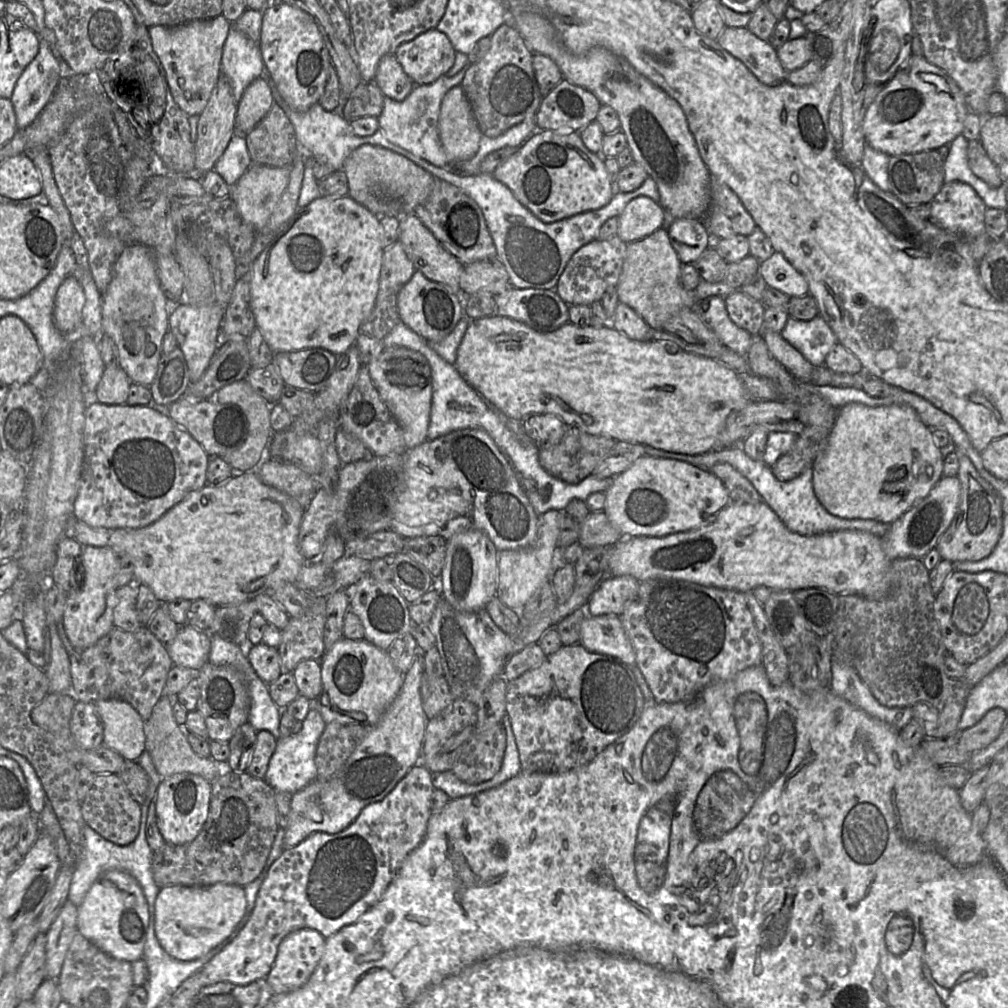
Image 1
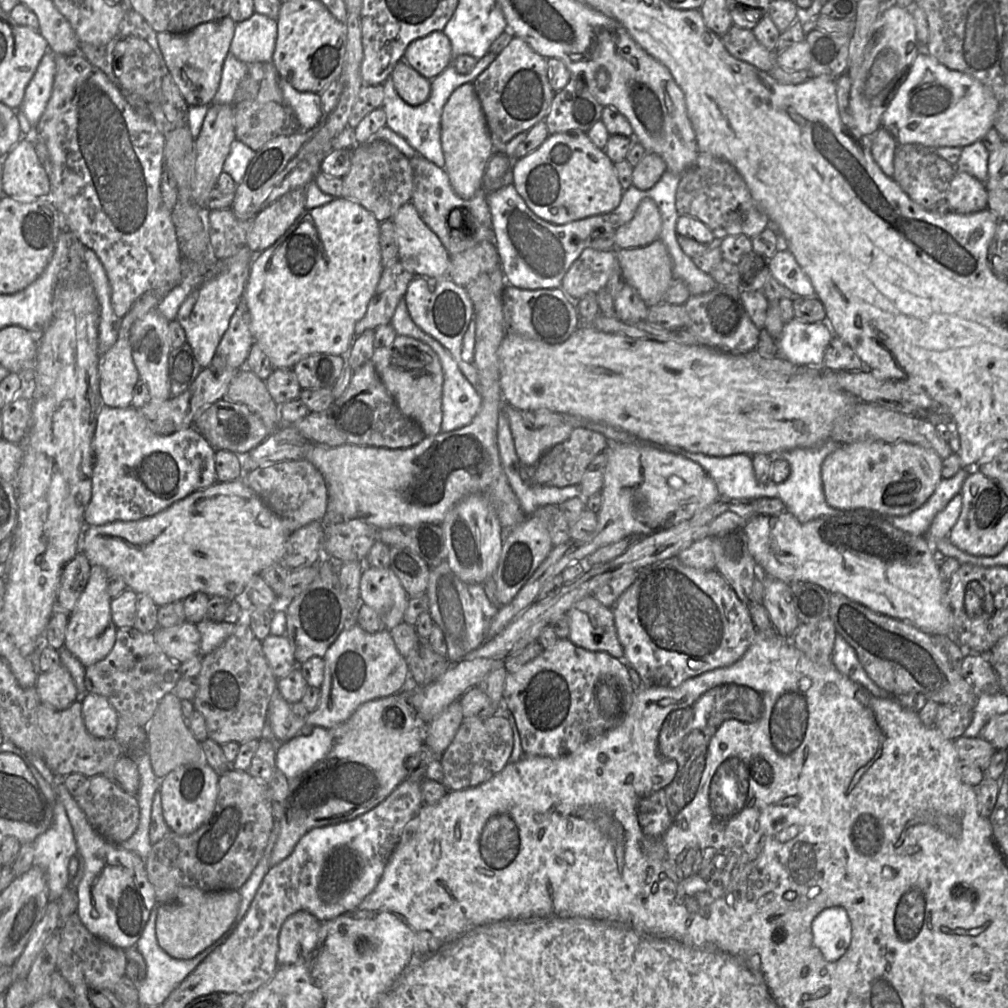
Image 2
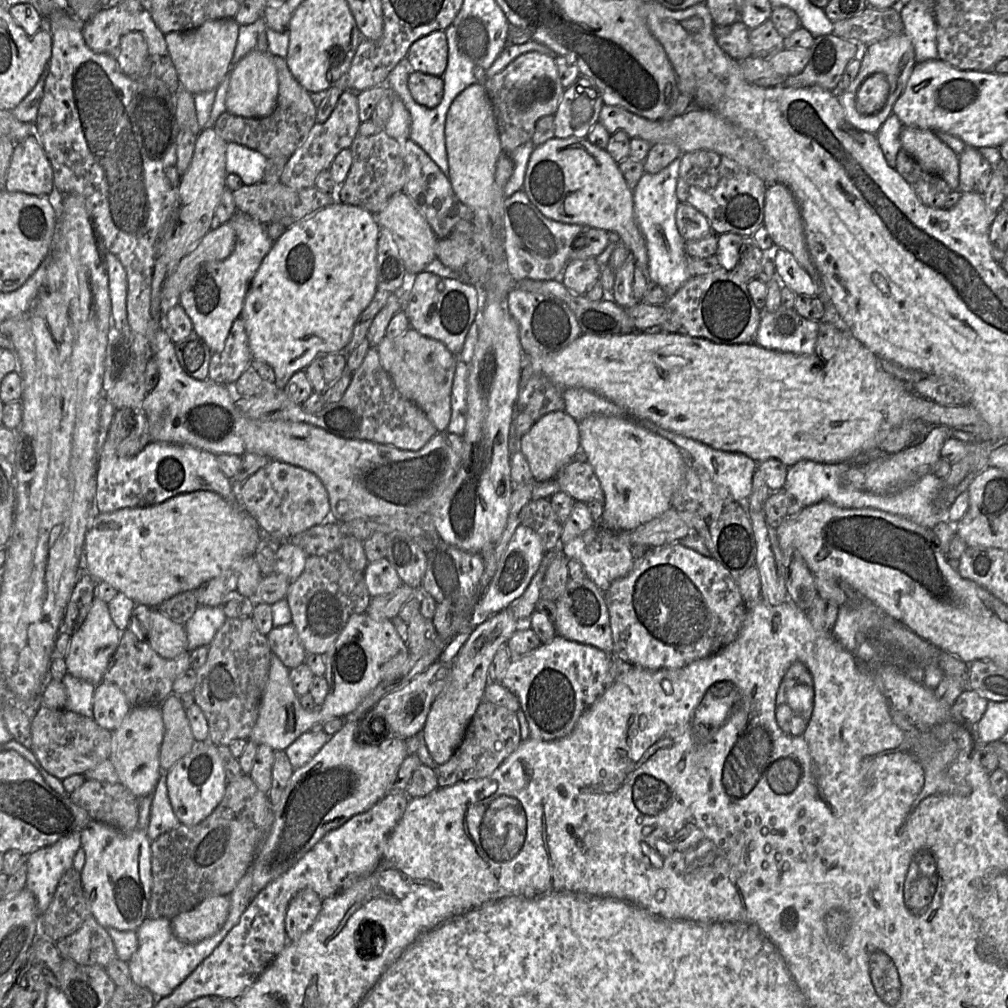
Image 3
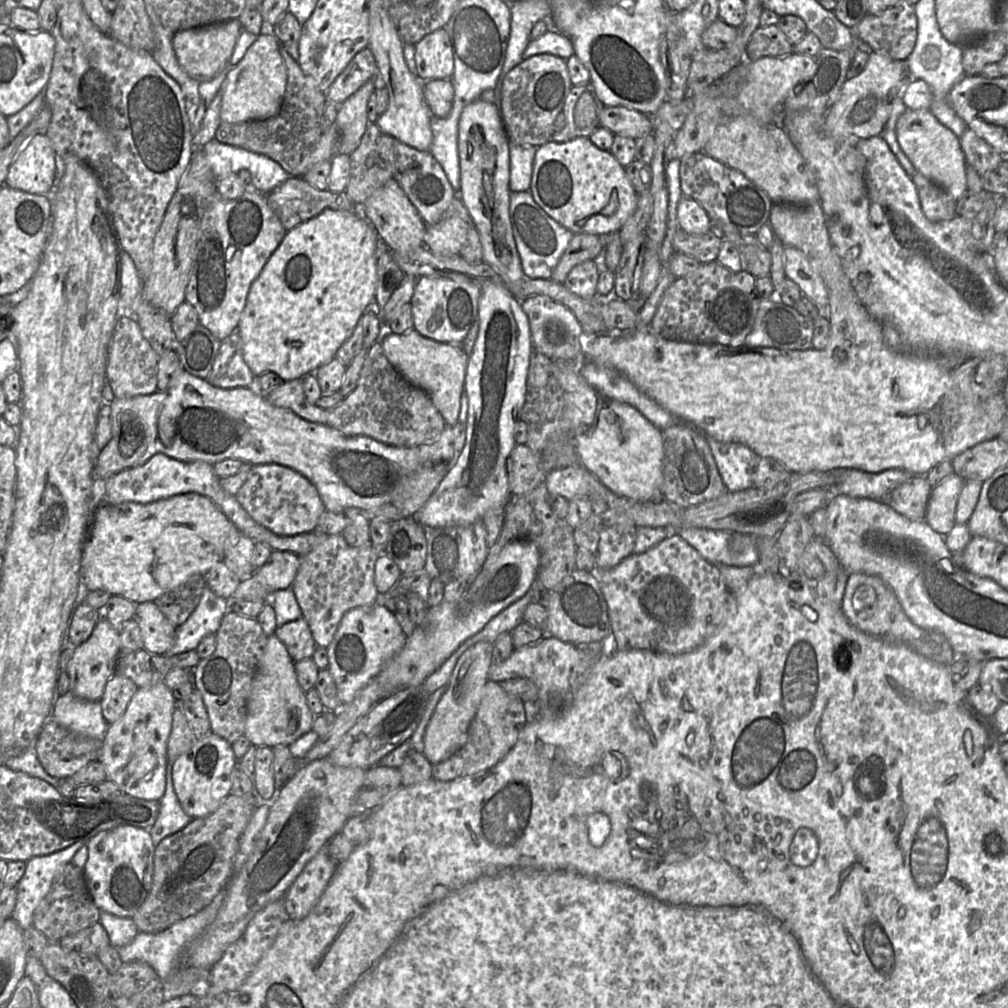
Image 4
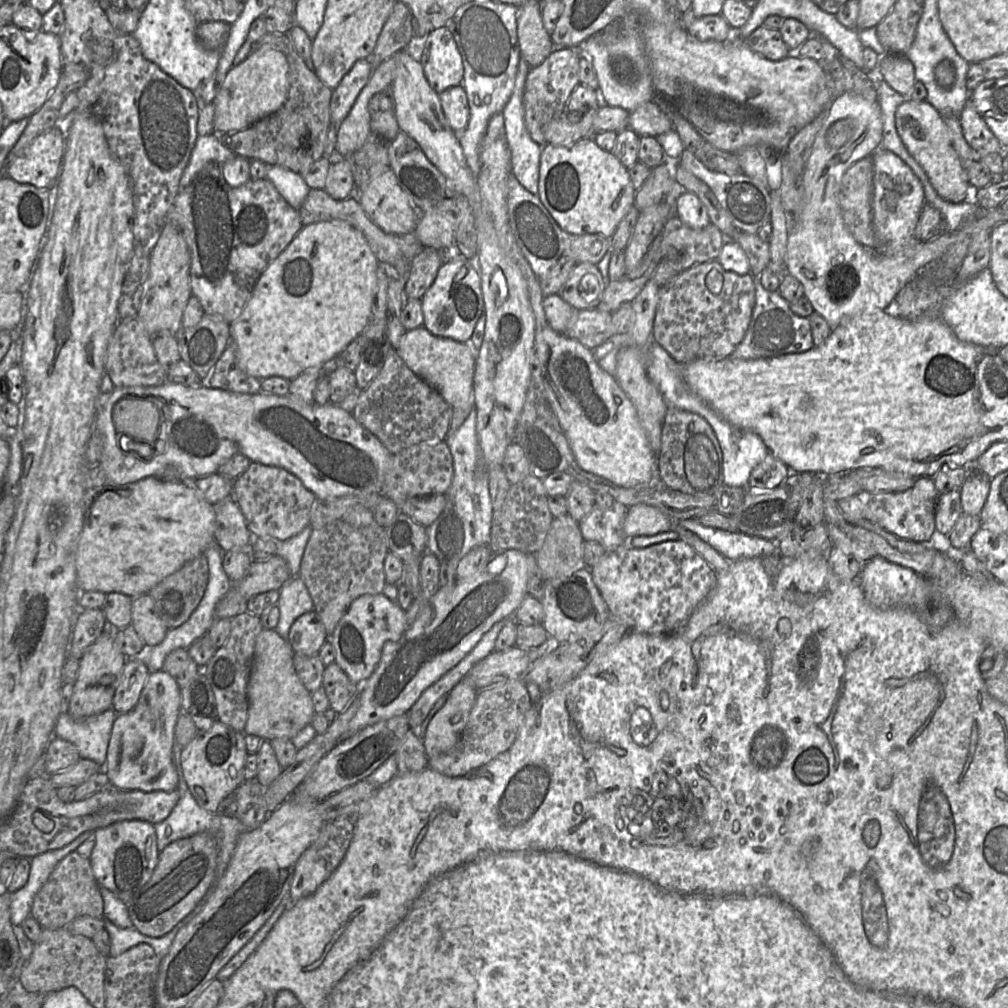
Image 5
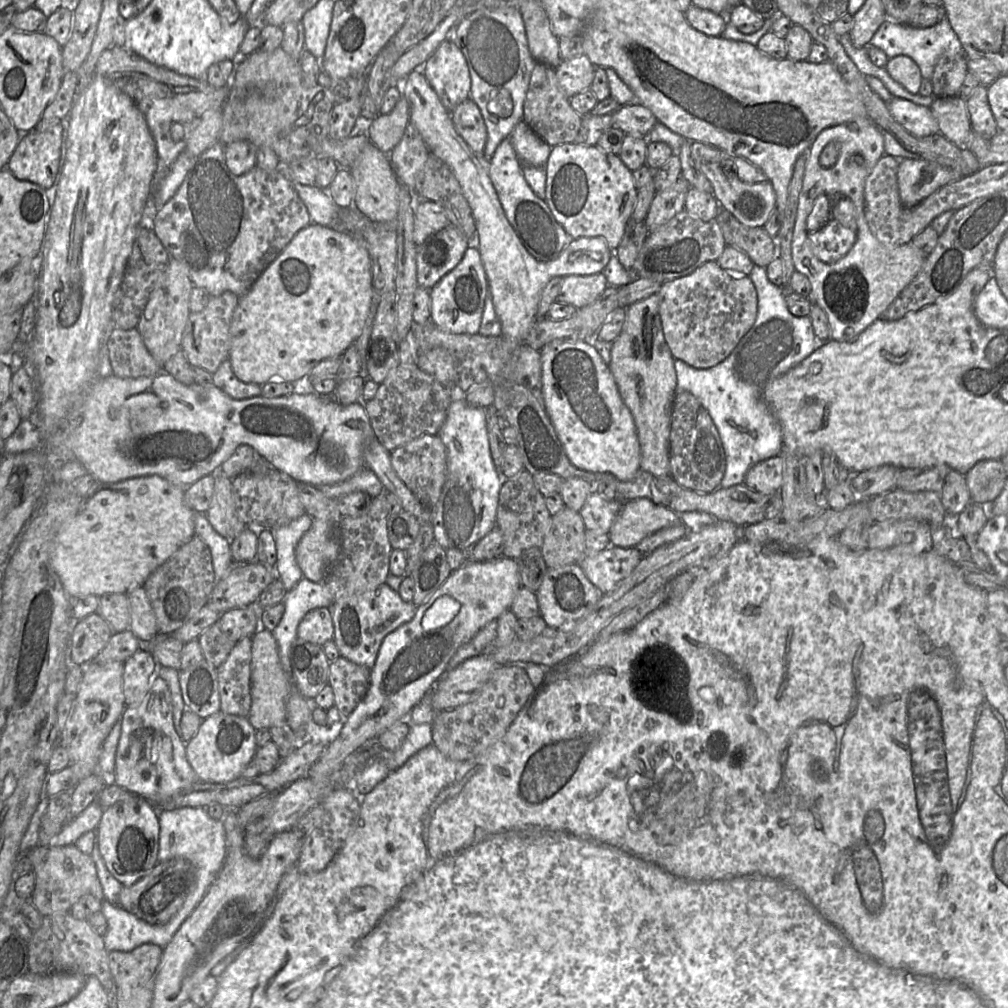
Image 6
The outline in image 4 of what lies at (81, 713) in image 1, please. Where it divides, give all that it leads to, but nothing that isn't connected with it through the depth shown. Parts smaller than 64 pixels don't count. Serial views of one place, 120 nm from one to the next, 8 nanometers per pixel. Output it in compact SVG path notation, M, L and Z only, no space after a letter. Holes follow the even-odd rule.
M114 674L107 681L99 702L103 717L108 725L122 717L137 690L138 687L135 683L122 675Z

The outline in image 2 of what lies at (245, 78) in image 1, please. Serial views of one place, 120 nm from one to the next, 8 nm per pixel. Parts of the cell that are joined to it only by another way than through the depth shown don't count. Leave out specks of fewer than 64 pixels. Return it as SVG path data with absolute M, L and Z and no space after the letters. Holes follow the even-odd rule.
M228 52L222 67L218 90L211 104L234 104L235 93L241 81L249 74L249 65Z

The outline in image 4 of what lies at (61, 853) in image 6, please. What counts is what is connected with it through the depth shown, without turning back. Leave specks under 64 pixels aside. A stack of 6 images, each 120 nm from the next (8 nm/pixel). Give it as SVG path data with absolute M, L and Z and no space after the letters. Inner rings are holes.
M69 862L62 868L50 890L36 908L33 927L49 942L59 942L62 938L99 922L99 919L100 910L89 894L83 870Z

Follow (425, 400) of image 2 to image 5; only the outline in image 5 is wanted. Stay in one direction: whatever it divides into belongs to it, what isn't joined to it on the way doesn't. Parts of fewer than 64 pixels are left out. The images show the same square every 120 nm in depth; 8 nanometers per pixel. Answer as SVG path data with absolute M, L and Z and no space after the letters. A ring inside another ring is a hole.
M420 327L402 336L396 352L409 369L431 385L453 409L474 407L473 378L478 351L471 349L469 342L438 337Z

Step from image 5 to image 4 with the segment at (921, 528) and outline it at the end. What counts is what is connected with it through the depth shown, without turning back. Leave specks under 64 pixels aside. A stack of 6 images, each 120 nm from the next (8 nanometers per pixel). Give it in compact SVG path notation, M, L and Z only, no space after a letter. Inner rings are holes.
M914 476L894 489L884 502L911 521L925 521L931 490L925 476Z

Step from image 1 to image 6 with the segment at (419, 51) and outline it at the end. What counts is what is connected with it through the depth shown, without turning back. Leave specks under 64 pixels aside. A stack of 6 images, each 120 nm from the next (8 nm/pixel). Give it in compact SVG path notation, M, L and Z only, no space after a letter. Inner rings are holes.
M451 38L438 46L424 63L422 71L449 112L470 98L471 78L467 61Z

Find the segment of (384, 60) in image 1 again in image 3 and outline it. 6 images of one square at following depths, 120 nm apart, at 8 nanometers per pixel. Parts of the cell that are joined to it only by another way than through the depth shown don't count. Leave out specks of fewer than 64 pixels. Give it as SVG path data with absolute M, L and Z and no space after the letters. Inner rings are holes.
M412 71L408 76L407 85L415 102L426 108L436 107L443 98L442 77Z

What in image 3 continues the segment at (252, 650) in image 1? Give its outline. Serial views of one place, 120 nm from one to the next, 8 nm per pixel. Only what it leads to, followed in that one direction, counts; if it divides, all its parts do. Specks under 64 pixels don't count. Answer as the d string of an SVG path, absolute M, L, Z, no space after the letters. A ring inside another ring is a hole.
M292 623L273 627L266 637L272 654L276 655L288 669L305 662L307 653Z

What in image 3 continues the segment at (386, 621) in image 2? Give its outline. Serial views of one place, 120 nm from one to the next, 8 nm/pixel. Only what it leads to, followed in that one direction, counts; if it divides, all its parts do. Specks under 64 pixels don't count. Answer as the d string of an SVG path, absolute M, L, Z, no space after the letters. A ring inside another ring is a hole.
M387 558L369 562L364 574L372 598L394 592L402 584L397 571Z

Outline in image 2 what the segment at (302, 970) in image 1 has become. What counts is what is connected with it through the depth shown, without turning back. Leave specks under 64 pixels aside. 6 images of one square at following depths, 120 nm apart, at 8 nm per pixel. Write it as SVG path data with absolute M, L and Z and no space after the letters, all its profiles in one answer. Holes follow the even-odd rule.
M304 910L290 915L282 924L278 936L278 965L304 961L318 943L320 924L315 916Z

